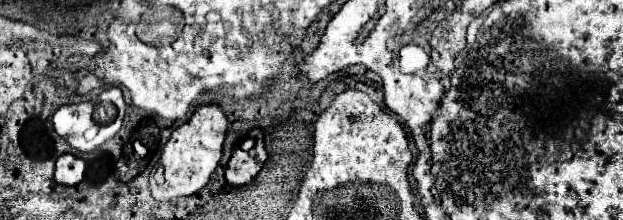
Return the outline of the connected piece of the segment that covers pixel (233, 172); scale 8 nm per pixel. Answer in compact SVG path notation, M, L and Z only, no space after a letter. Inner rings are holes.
M255 146L253 150L245 152L245 150L233 150L233 156L227 164L227 170L225 170L225 178L229 184L233 186L241 186L241 184L247 184L251 182L257 172L261 170L261 166L265 164L267 160L267 152L263 150L263 146Z

